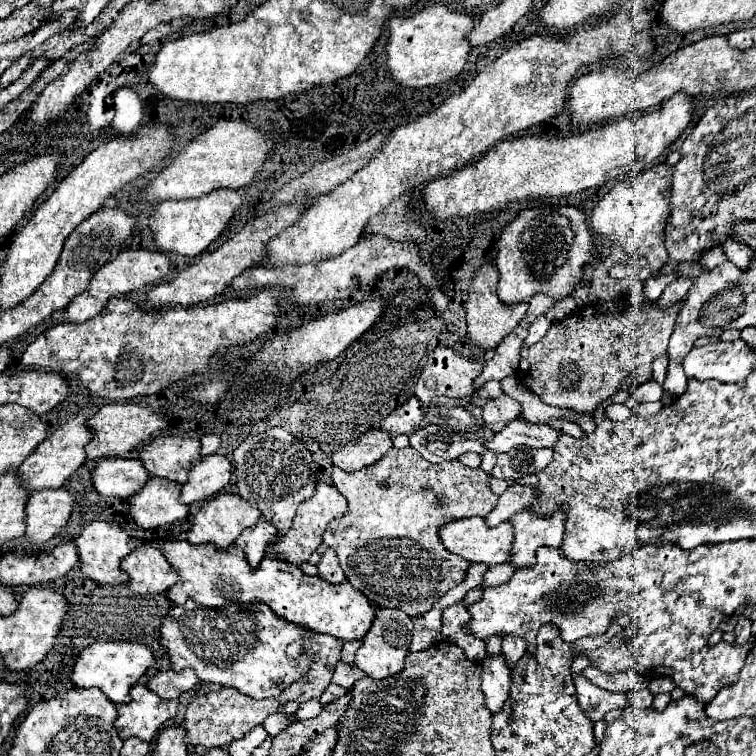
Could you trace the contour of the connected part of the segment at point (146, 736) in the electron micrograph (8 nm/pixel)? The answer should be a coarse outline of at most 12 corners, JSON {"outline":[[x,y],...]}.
{"outline":[[145,685],[117,705],[123,741],[151,743],[177,701],[163,701]]}

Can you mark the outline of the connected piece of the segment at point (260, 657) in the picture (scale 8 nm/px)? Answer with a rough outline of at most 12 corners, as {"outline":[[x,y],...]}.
{"outline":[[263,603],[173,605],[159,633],[173,671],[277,697],[311,665],[309,631]]}

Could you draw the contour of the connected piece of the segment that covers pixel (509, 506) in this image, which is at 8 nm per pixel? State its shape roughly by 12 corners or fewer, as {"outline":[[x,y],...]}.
{"outline":[[511,485],[485,517],[487,527],[509,521],[529,507],[533,487]]}

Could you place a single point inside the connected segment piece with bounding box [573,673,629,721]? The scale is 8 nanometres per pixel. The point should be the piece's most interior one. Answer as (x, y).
(595, 702)

